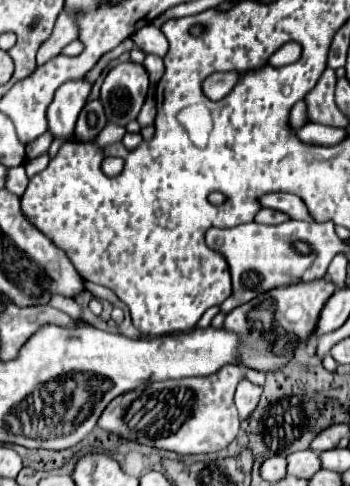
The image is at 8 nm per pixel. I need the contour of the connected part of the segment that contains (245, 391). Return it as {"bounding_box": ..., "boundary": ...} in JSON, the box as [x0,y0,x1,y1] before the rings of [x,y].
{"bounding_box":[234,378,262,418],"boundary":[[[242,378],[238,388],[236,388],[236,396],[234,396],[234,404],[238,408],[238,414],[240,418],[248,418],[250,412],[256,408],[258,400],[260,400],[260,394],[262,394],[262,388],[252,384],[248,378]]]}

